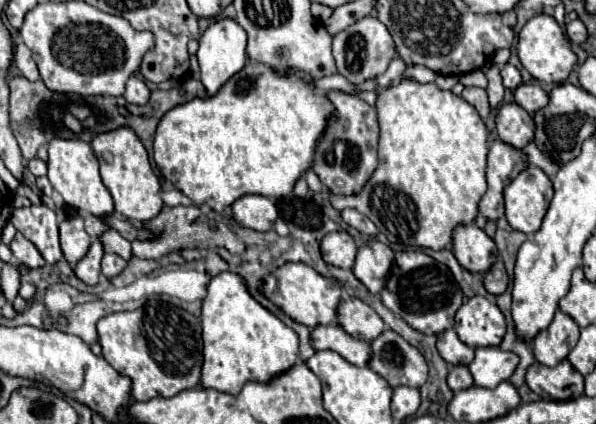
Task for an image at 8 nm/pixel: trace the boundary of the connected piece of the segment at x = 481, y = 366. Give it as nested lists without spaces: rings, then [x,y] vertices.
[[[484,347],[484,349],[476,349],[476,357],[468,365],[468,369],[478,387],[492,389],[498,383],[510,379],[516,365],[518,365],[518,357],[514,353],[502,351],[498,347]]]

